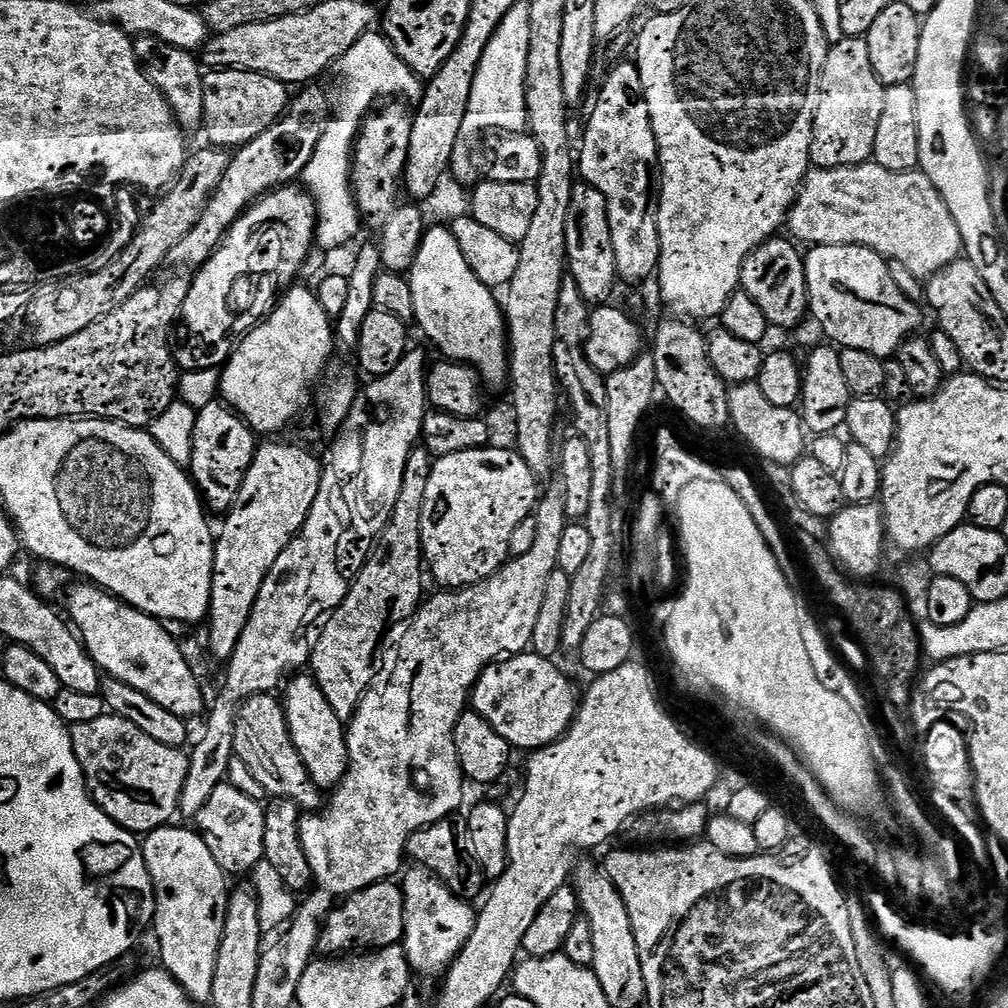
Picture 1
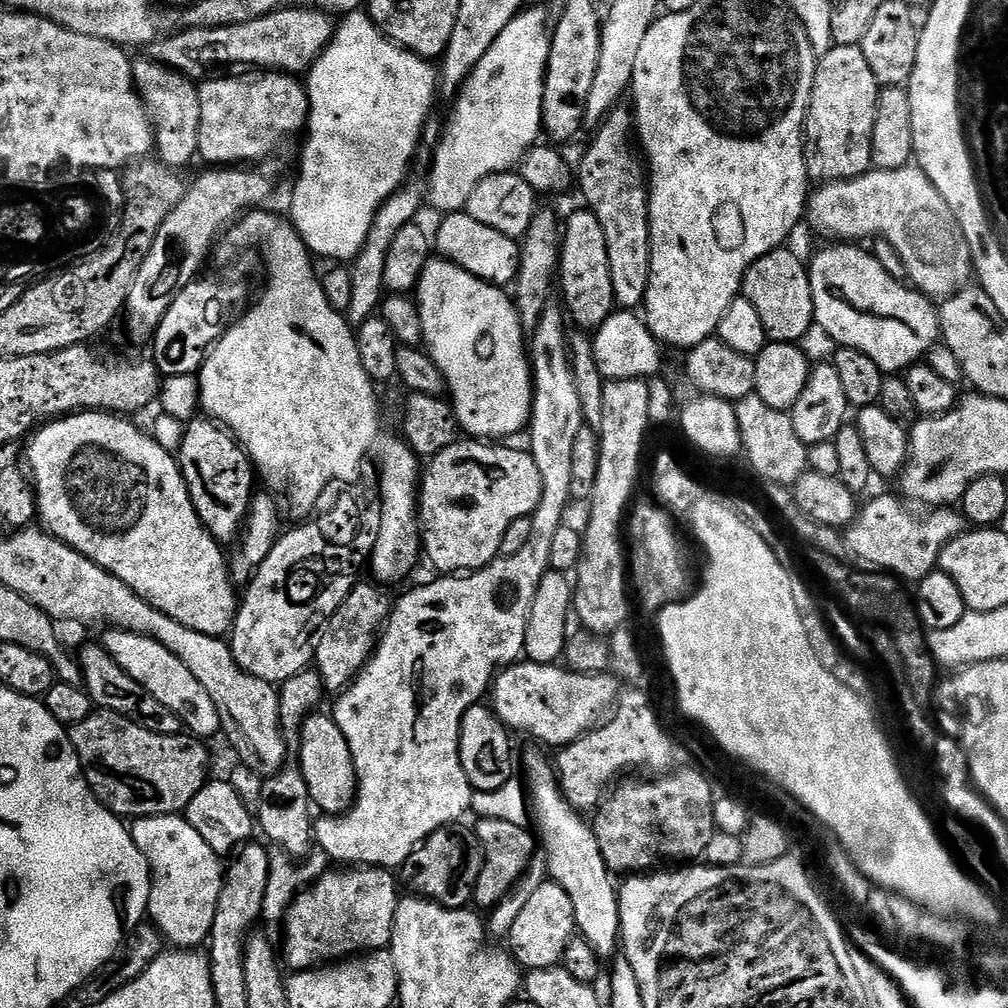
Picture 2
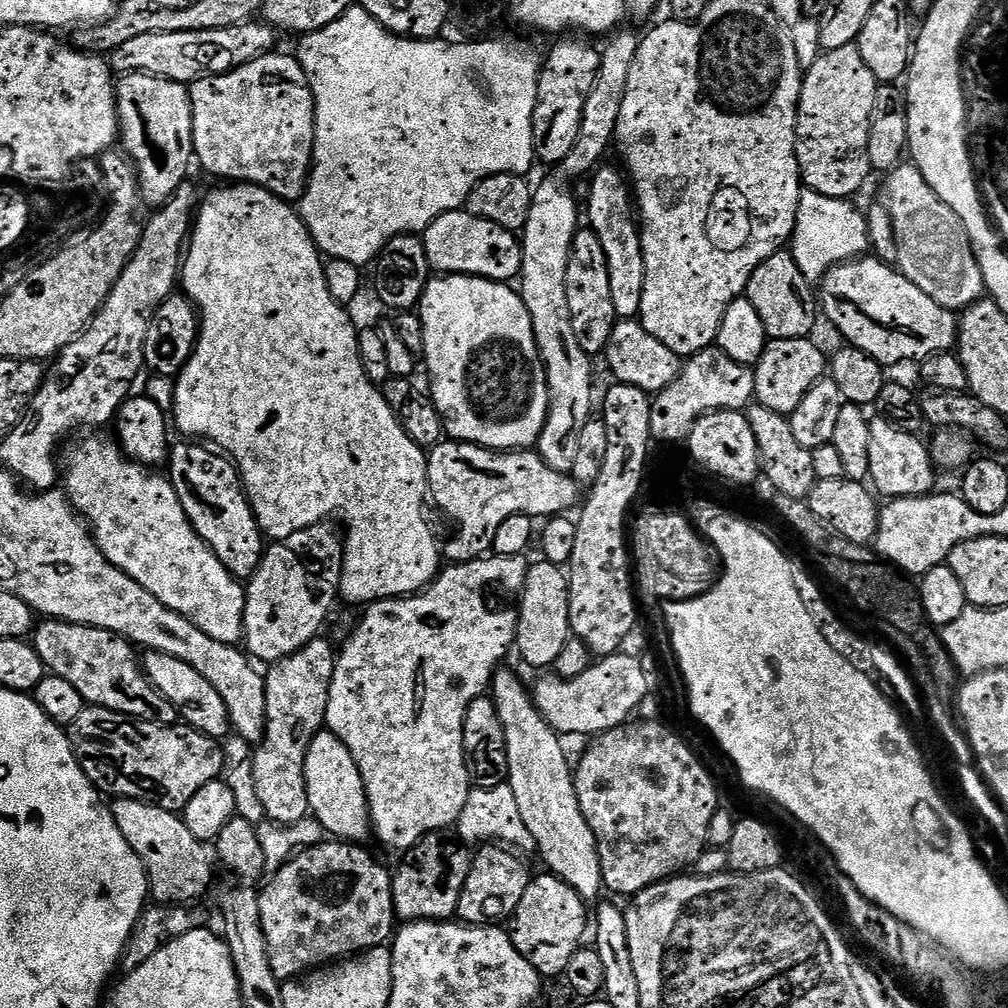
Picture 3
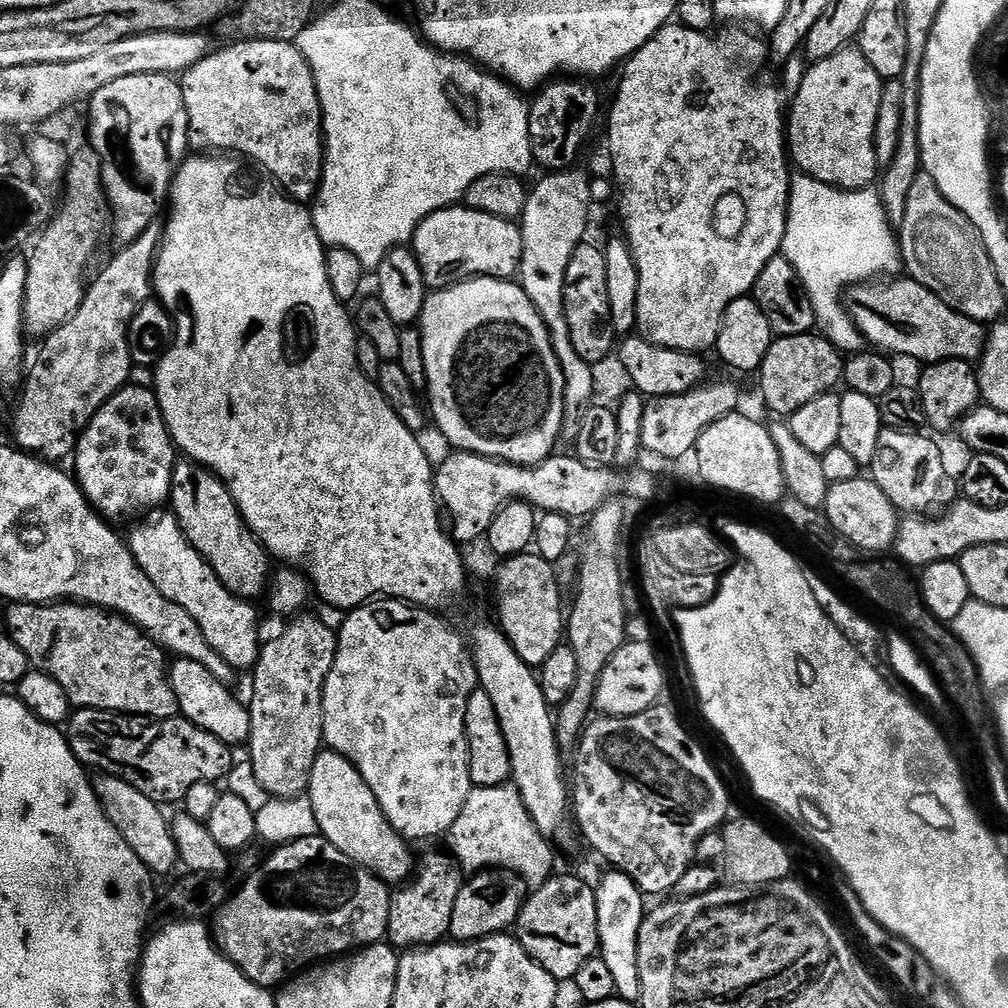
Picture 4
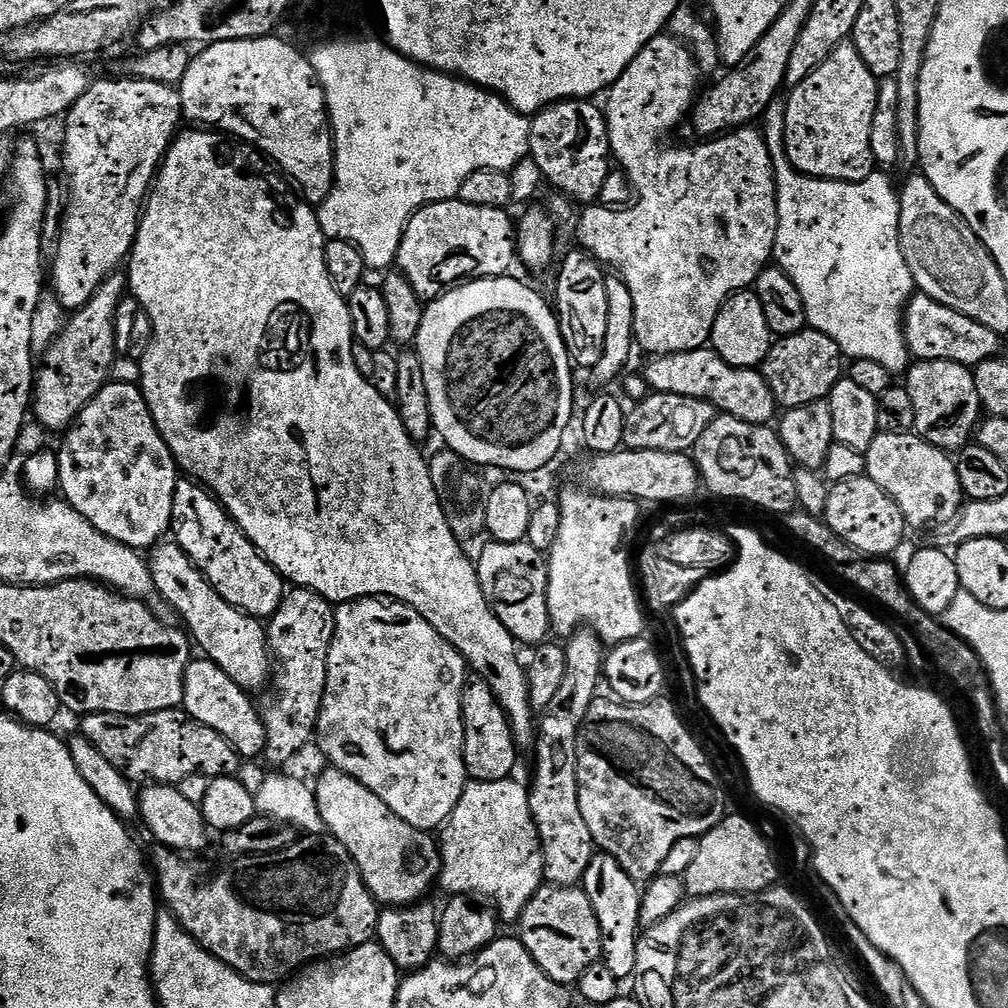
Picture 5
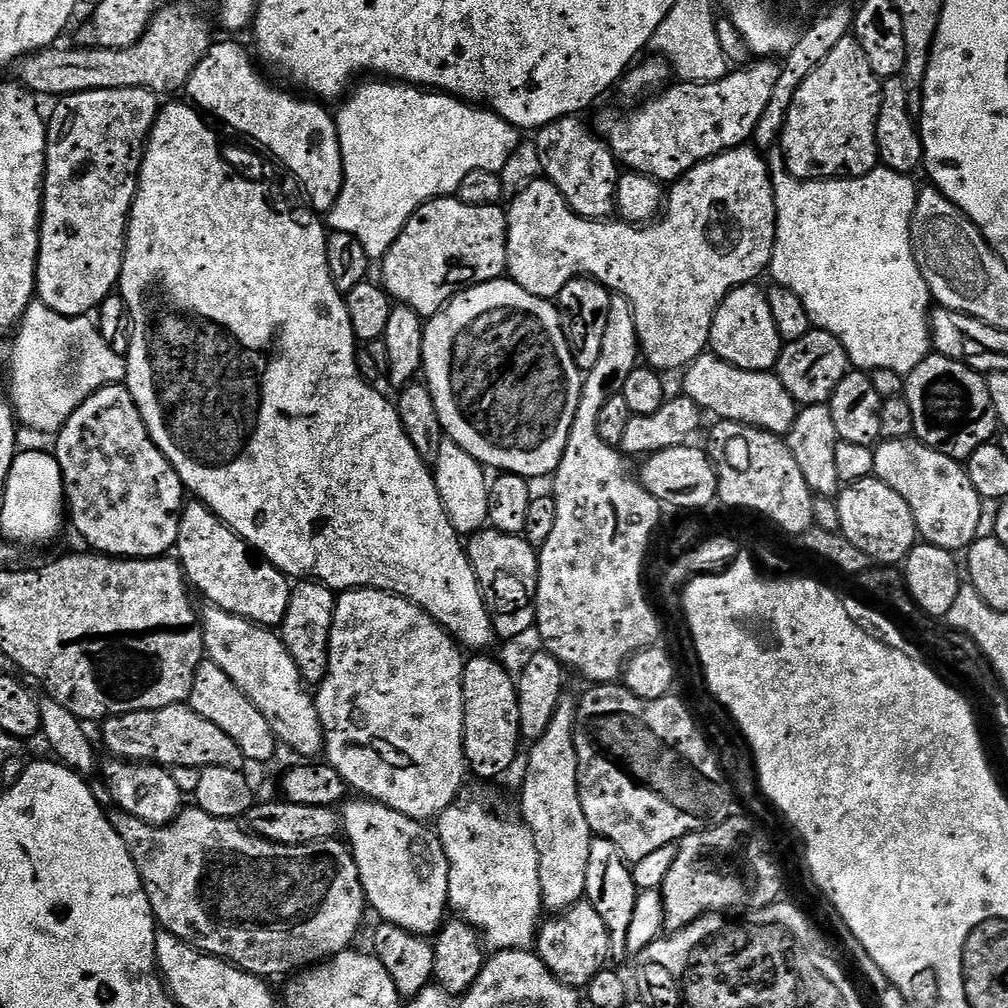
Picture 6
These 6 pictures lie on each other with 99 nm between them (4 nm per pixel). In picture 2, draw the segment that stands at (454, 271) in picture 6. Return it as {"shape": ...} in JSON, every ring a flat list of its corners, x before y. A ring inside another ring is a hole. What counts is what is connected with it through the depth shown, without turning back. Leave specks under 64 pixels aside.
{"shape":[[461,210,445,215,444,220,434,232,434,248,436,248,443,259,449,260,451,264,456,264,462,270,474,274,487,284,497,286,508,286,515,281,520,273,520,244,514,238,506,234,498,234,498,230,486,226,482,222,477,222,470,218,467,210]]}

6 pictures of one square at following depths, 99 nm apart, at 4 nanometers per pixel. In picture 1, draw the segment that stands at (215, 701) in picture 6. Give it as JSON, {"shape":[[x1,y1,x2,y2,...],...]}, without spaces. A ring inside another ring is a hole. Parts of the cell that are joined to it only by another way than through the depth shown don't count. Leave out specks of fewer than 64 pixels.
{"shape":[[88,582,81,585,81,588,73,587,67,593,66,616,101,673,118,682,126,682,126,686,134,686,134,690,158,702,162,710,170,710,170,714,181,716,183,720,191,721,192,716,203,717,206,712,204,692,179,642,164,629,167,627,155,616,139,612,99,586]]}

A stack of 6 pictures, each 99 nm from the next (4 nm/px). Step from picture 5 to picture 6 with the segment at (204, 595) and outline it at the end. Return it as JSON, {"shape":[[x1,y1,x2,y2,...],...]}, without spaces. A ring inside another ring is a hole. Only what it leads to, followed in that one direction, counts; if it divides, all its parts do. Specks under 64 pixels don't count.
{"shape":[[208,606,205,609,202,623,207,659,222,666,222,670,230,674,234,686,238,686,238,690,242,690,242,694,246,694,246,698,262,710,266,722,270,722,277,741,283,747,285,744,293,748,300,758,319,757,324,750,324,731,318,718,316,701,283,640,275,631,224,612,221,608]]}

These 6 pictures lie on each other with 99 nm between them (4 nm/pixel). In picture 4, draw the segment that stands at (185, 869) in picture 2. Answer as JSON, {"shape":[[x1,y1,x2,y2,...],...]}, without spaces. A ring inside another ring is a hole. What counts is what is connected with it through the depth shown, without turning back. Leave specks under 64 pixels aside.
{"shape":[[103,774,97,777,94,780,96,797,100,800,106,818,110,818,114,830,122,834,126,846,130,846,130,850,138,854,138,858,147,866,149,873,168,872,172,867,177,867,176,840,172,837,169,817,167,815,164,817,165,809,150,798,146,798,142,790,134,790,134,786,130,786,130,782,122,778]]}

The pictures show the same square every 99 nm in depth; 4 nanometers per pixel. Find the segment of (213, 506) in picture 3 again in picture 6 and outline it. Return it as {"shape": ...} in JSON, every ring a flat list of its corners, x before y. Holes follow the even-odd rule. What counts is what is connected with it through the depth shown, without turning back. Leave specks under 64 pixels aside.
{"shape":[[185,503,174,552,184,569,185,580,208,599,211,607,221,608,269,630,275,629,286,618,286,606,290,606,293,590,289,577,257,554,252,545,222,523,206,505]]}

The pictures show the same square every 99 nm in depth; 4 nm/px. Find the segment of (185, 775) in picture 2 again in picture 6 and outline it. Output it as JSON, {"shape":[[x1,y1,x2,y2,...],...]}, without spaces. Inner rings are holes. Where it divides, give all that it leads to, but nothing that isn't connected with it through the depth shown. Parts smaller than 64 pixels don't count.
{"shape":[[187,703,109,716,103,721,102,728,105,746,112,751,113,757,121,760,159,764,169,770,178,766,199,769,222,766,226,770,241,770,246,764,238,742,214,726,214,722,206,722,206,718,189,708]]}

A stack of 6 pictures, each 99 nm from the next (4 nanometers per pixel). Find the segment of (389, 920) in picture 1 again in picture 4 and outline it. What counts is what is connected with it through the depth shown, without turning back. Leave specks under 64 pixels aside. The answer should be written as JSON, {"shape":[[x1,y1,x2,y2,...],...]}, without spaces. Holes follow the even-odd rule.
{"shape":[[322,835,281,844,260,868,256,880,244,884,236,896,229,895,215,910,210,920,210,931,216,947,238,965,258,986,276,990,297,974,327,961,339,958,369,944,381,943,388,935,390,902,389,885,355,864,338,846]]}

